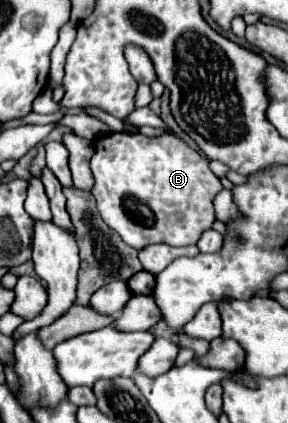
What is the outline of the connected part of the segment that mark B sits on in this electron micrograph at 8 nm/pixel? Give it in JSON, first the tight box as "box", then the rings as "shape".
{"box":[90,133,222,249],"shape":[[[110,133],[98,137],[94,141],[96,153],[90,161],[94,173],[94,187],[92,195],[96,197],[96,207],[102,221],[114,229],[124,243],[134,249],[144,249],[154,243],[166,243],[172,247],[186,247],[196,245],[200,233],[212,229],[216,221],[214,211],[214,197],[220,193],[222,183],[208,167],[208,159],[200,155],[196,149],[188,147],[176,135],[158,135],[146,137],[142,133],[128,135],[128,133]]]}

